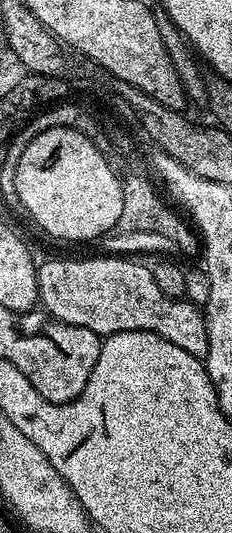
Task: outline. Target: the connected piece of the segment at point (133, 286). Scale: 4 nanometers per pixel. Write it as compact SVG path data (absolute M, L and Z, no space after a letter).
M102 254L100 258L48 258L40 267L37 267L37 284L38 297L41 307L55 320L62 321L66 325L82 326L84 329L92 330L99 337L105 338L116 334L117 332L131 332L132 330L140 330L142 332L151 332L160 338L164 338L168 342L172 342L176 346L180 346L180 350L188 350L188 354L192 354L196 359L205 361L208 354L208 326L206 325L206 317L203 309L197 304L190 303L189 300L183 298L181 300L173 300L164 294L164 290L160 290L160 286L156 286L156 278L152 278L149 267L145 263L137 264L137 259L127 258L125 255L109 255Z

